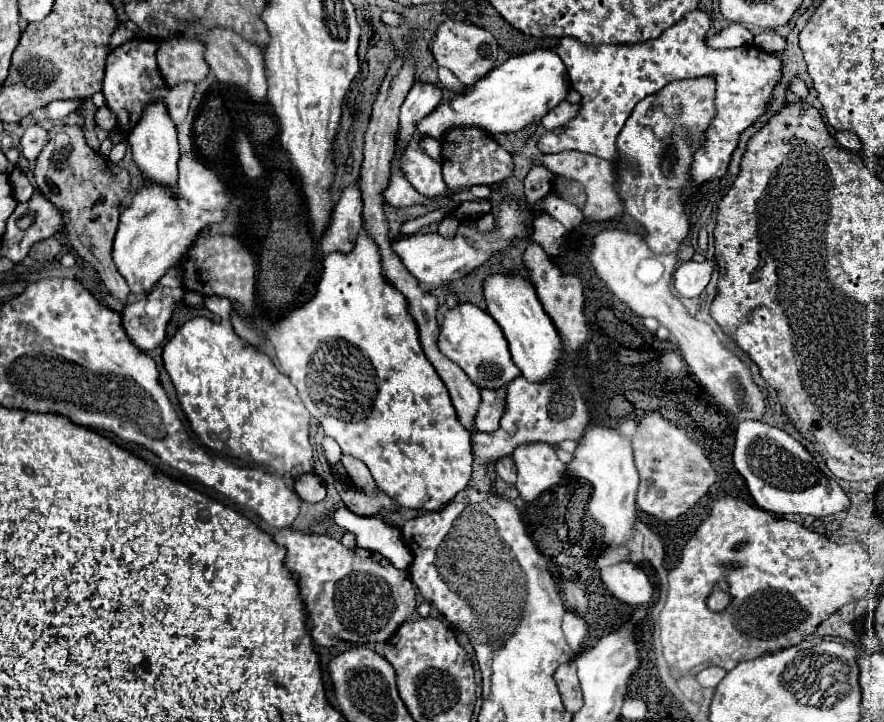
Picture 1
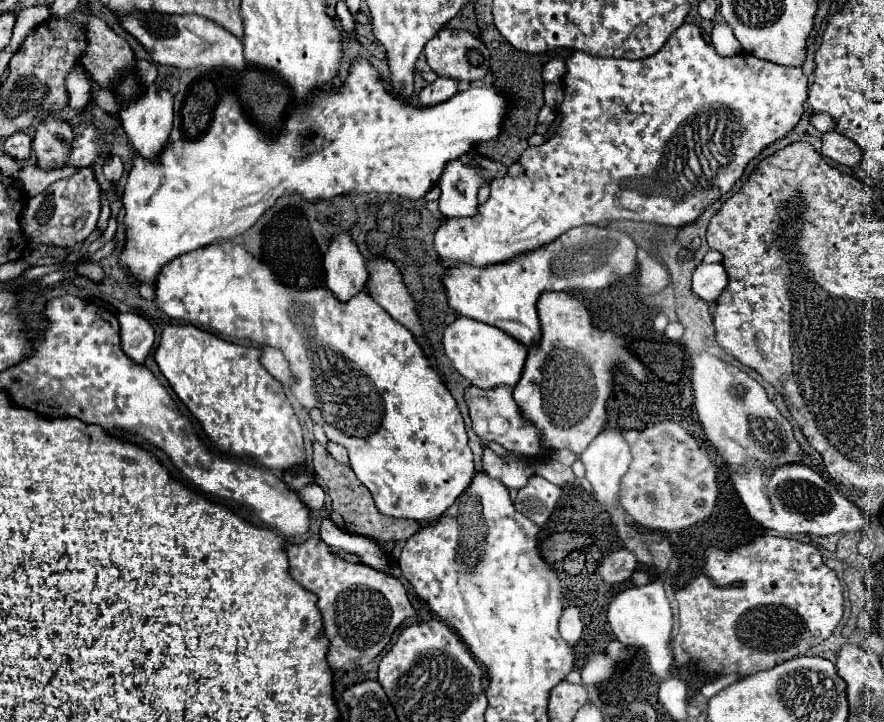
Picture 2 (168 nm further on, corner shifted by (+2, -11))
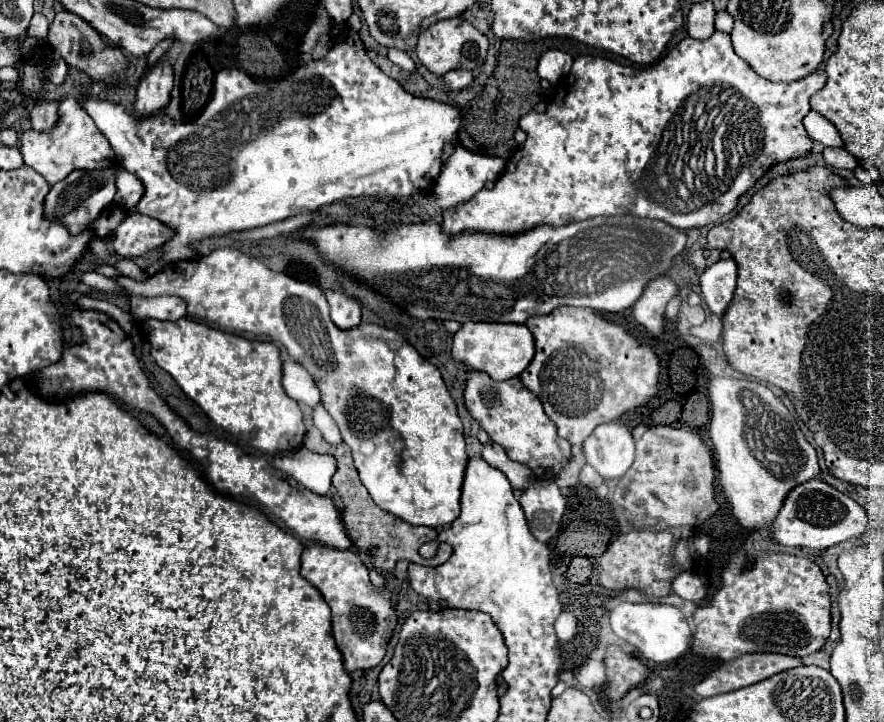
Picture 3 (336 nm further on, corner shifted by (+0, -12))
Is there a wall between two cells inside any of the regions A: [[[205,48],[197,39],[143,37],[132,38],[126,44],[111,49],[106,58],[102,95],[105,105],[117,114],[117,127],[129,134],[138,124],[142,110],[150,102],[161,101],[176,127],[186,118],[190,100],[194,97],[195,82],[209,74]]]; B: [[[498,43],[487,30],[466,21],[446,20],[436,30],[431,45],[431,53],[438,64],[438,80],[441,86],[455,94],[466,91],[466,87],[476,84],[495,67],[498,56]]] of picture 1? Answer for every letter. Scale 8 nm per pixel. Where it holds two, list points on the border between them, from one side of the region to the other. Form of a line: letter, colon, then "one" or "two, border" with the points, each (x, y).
A: two, border (156, 38), (155, 58), (161, 78), (171, 86), (185, 81), (194, 83)
B: two, border (439, 67), (441, 65), (446, 67), (465, 87)

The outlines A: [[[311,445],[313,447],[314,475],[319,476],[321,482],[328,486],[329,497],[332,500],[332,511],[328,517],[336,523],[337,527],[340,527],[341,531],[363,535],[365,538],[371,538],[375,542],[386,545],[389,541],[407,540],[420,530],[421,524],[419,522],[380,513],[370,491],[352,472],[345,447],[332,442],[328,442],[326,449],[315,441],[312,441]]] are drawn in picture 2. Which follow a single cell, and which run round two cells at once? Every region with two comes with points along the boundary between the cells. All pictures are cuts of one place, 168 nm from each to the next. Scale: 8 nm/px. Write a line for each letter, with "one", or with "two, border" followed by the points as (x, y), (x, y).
A: two, border (325, 449), (339, 462), (348, 466)

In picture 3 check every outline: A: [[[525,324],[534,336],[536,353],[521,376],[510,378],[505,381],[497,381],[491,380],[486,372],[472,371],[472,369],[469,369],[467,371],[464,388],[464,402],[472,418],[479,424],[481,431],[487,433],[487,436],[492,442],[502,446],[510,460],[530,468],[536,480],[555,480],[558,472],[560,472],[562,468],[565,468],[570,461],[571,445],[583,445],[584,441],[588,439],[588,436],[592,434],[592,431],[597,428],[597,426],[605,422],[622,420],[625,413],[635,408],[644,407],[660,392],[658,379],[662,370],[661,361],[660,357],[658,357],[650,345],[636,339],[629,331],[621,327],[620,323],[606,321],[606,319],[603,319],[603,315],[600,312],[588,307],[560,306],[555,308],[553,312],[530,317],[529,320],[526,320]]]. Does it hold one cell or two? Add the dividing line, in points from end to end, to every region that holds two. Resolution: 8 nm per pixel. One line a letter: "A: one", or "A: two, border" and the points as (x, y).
A: two, border (520, 377), (542, 404), (543, 411), (552, 420), (556, 432), (570, 445)

